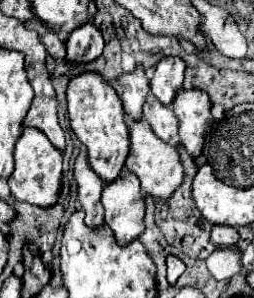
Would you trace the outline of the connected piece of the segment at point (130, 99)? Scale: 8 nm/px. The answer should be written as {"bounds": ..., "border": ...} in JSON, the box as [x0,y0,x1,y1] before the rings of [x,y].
{"bounds":[115,67,149,121],"border":[[[141,67],[135,69],[135,73],[129,73],[129,75],[121,75],[115,83],[115,87],[119,89],[119,97],[123,101],[123,109],[125,113],[137,121],[137,119],[143,119],[143,103],[145,103],[145,97],[149,93],[149,79],[145,77],[145,71]]]}

